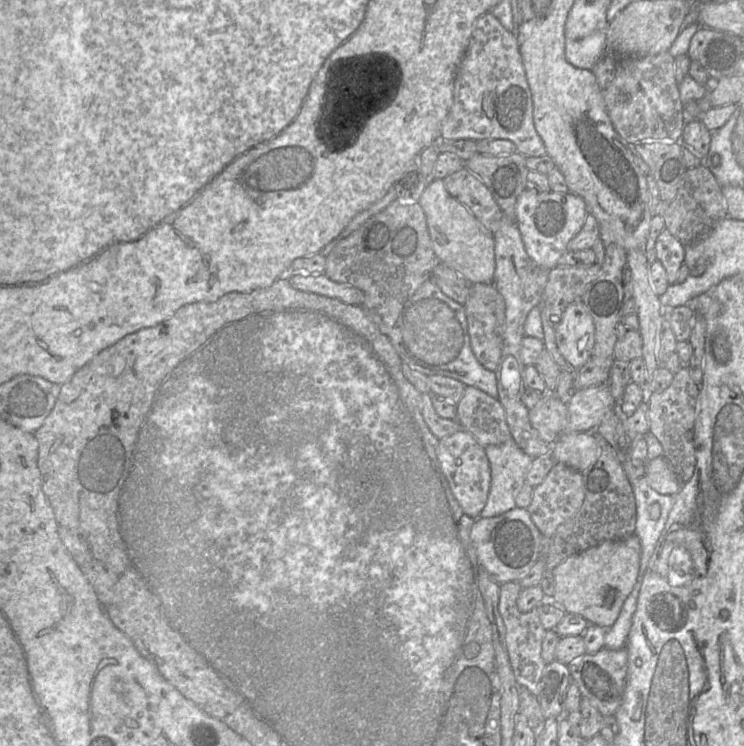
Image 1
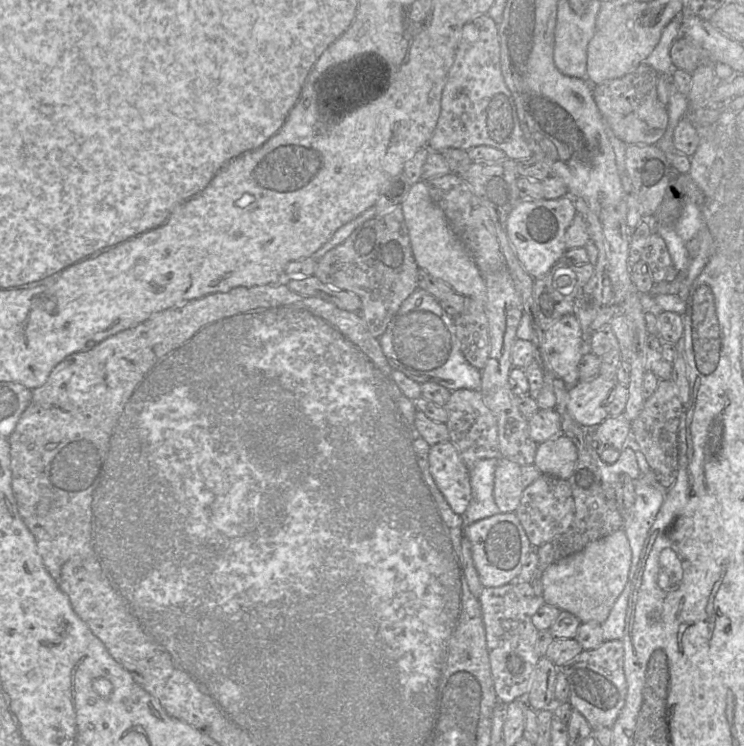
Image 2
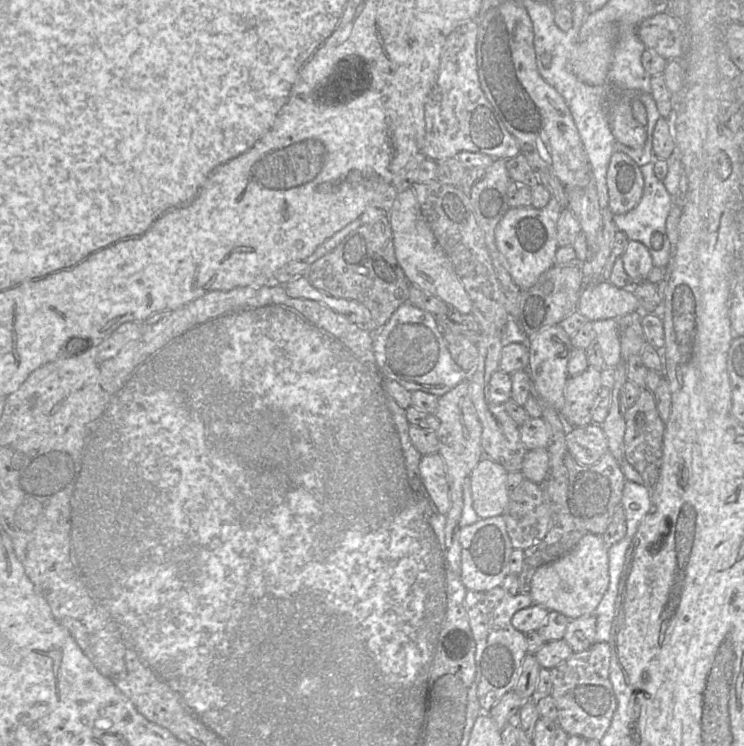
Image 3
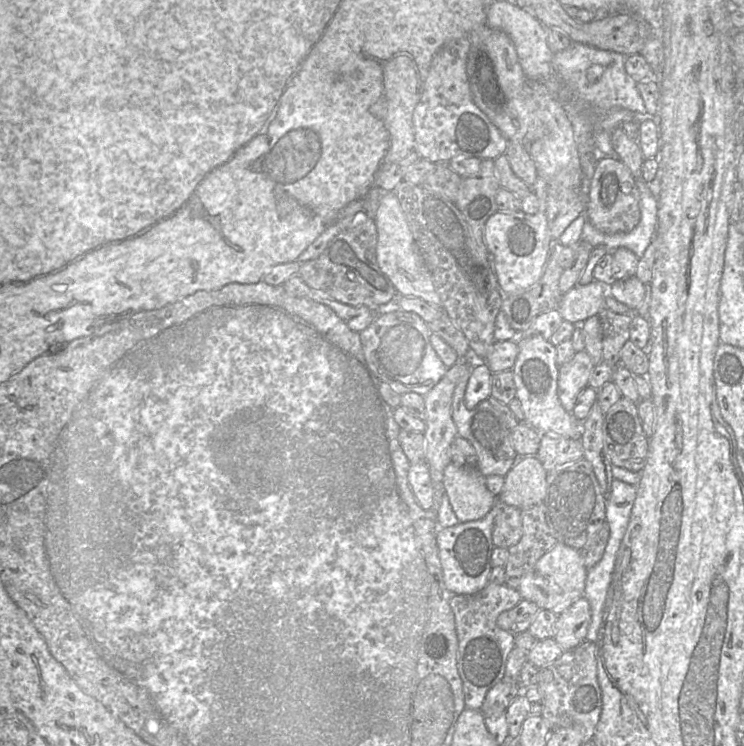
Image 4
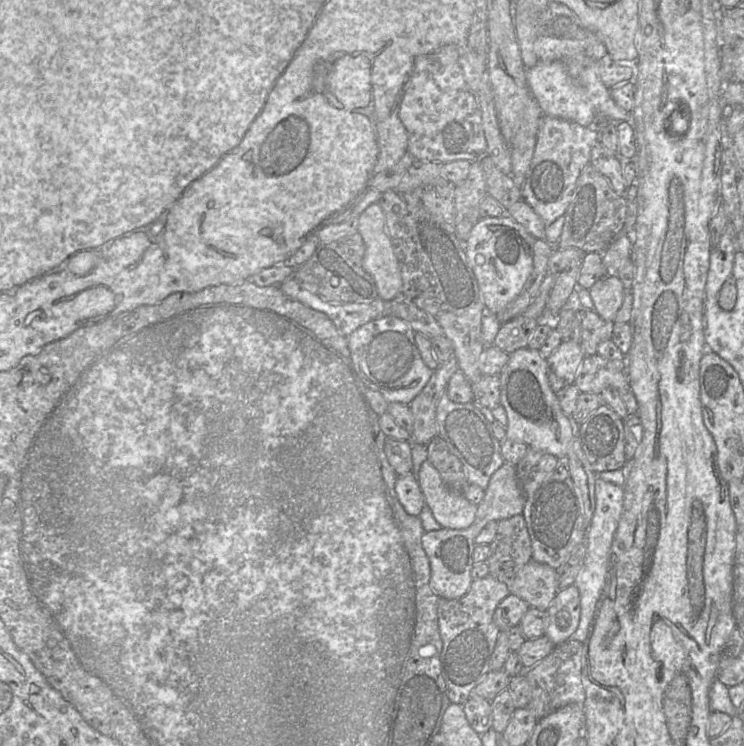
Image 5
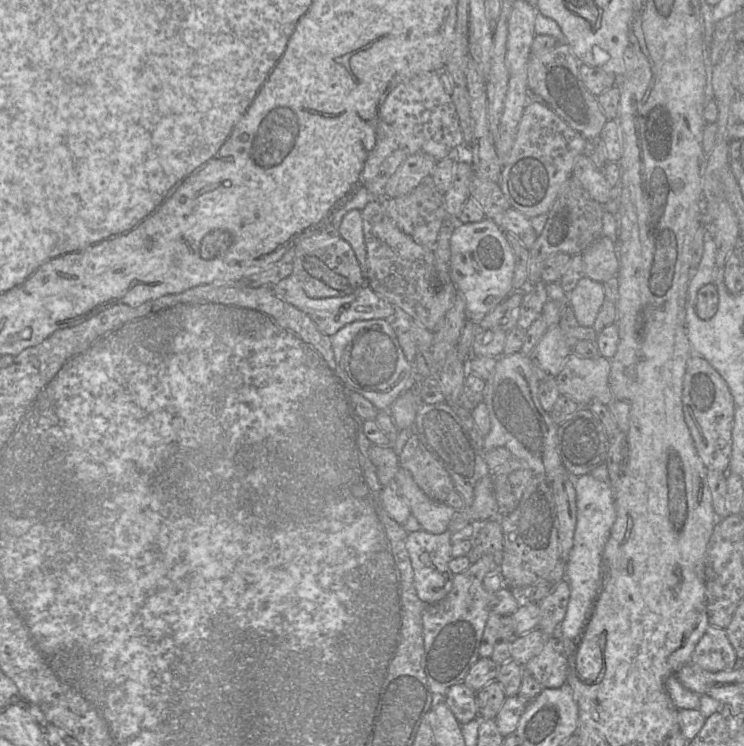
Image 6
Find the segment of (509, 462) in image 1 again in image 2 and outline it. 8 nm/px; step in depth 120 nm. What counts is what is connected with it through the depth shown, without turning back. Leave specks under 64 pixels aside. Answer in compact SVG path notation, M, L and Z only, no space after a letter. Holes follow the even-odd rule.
M484 458L470 469L471 500L462 514L464 527L499 514L493 496L494 474L499 458Z

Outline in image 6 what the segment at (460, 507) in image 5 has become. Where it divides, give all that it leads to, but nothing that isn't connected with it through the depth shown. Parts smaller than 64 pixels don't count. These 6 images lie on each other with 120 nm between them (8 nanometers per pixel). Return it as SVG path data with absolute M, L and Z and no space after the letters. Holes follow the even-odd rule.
M400 468L395 481L399 493L407 502L411 515L420 523L422 530L434 534L441 534L448 530L448 526L456 514L456 510L445 502L439 502L428 497L414 481L412 475Z

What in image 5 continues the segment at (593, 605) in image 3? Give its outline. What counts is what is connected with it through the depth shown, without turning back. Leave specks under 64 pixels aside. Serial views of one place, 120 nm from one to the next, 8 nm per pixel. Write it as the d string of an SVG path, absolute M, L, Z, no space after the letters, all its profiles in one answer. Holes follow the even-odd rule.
M535 561L524 565L506 586L530 607L542 611L548 609L560 590L556 568Z

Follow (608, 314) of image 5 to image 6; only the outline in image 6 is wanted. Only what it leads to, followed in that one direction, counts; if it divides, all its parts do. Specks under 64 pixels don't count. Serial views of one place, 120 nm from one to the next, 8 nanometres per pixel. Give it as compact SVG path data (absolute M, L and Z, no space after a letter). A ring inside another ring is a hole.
M584 277L569 292L567 305L581 326L592 327L605 300L603 283Z

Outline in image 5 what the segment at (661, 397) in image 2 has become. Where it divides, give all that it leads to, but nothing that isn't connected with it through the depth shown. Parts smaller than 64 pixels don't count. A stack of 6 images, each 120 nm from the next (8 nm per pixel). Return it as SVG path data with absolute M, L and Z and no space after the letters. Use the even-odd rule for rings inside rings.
M606 405L589 413L584 419L574 421L573 454L584 469L595 473L621 470L627 463L625 456L624 418Z

